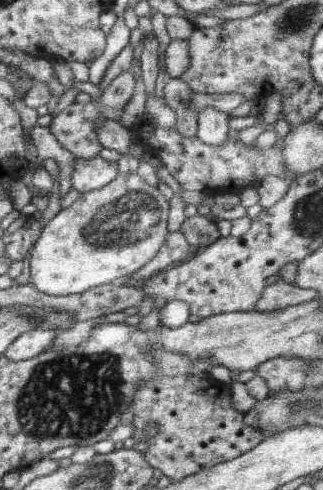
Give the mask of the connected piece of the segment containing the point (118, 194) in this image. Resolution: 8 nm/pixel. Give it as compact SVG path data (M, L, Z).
M103 115L97 117L95 130L104 149L120 153L118 175L108 185L83 193L41 229L28 258L30 283L44 294L79 294L102 284L121 282L154 259L169 234L169 201L136 173L140 160L130 155L134 132Z

